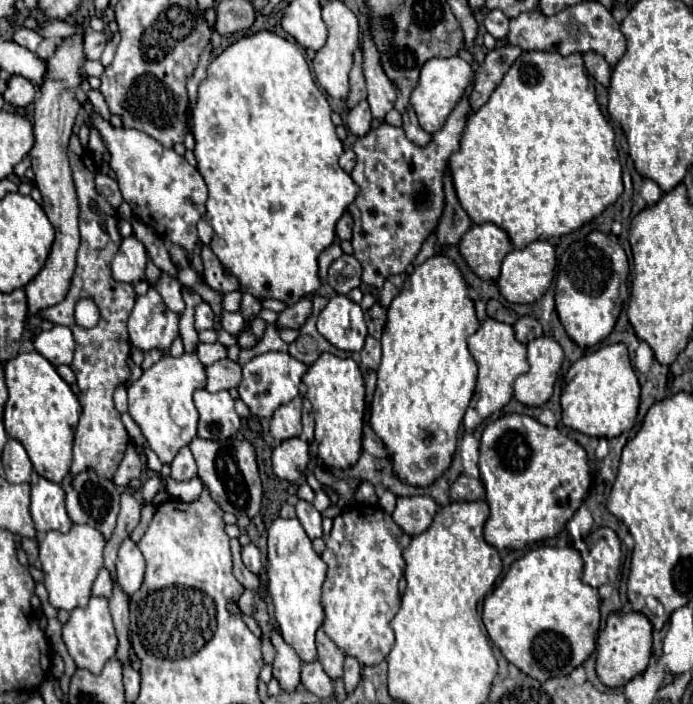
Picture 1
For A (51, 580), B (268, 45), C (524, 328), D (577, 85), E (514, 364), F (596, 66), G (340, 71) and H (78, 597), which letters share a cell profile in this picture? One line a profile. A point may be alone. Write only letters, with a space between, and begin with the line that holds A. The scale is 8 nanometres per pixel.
A H
B
C
D
E
F
G

